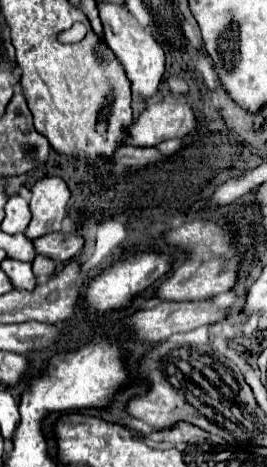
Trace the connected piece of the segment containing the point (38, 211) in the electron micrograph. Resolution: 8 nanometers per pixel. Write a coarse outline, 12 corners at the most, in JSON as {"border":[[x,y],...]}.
{"border":[[62,178],[38,180],[24,236],[58,232],[70,190]]}

